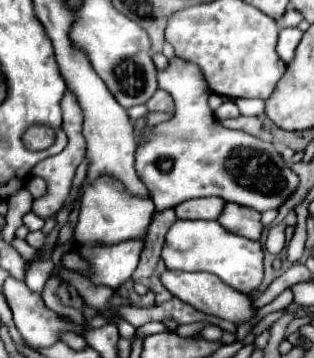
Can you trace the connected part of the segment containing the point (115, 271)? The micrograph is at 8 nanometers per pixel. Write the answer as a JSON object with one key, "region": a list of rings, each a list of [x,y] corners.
{"region":[[[140,238],[111,246],[80,246],[81,256],[90,263],[86,278],[96,286],[118,288],[132,276],[144,242]]]}

